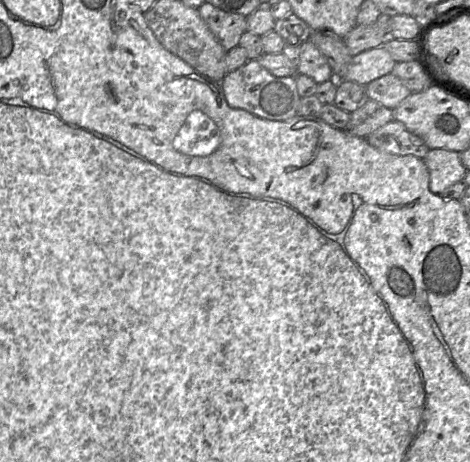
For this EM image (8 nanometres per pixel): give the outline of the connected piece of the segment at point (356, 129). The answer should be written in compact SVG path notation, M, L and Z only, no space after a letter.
M368 99L367 102L357 110L350 113L348 133L366 138L376 129L394 120L393 110L384 107L380 103Z

